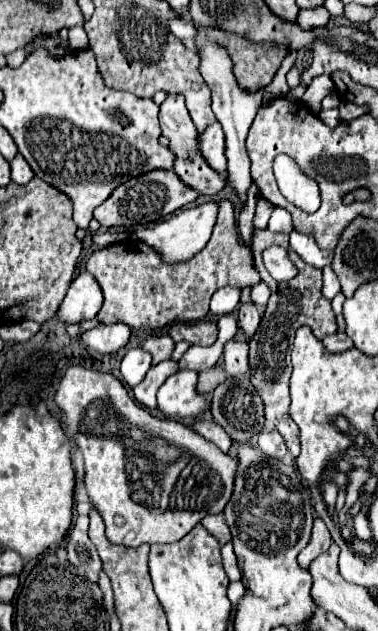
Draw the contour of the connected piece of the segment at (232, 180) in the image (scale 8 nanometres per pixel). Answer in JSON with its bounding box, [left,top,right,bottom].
[195,26,297,200]

